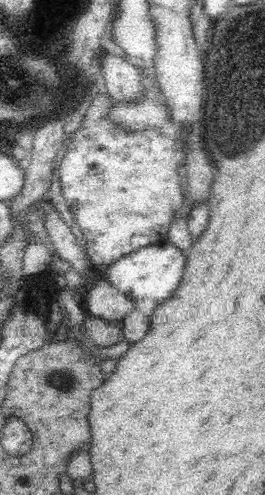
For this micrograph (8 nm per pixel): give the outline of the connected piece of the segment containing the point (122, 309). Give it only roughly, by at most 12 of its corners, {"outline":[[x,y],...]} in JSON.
{"outline":[[106,278],[85,298],[92,316],[121,323],[136,302]]}

